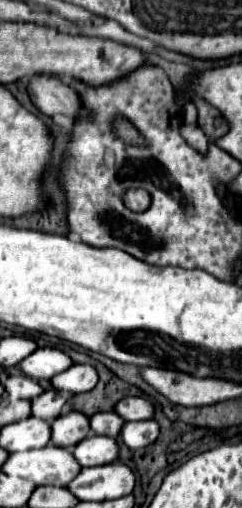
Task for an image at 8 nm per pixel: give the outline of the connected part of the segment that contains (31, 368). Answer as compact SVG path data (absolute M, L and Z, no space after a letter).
M47 347L47 349L37 349L37 351L31 353L29 357L25 357L25 359L19 363L17 369L19 369L25 377L29 377L29 379L33 379L33 381L41 381L41 379L47 379L47 381L49 381L49 379L55 377L57 373L69 369L71 363L73 363L73 361L71 361L63 351Z

